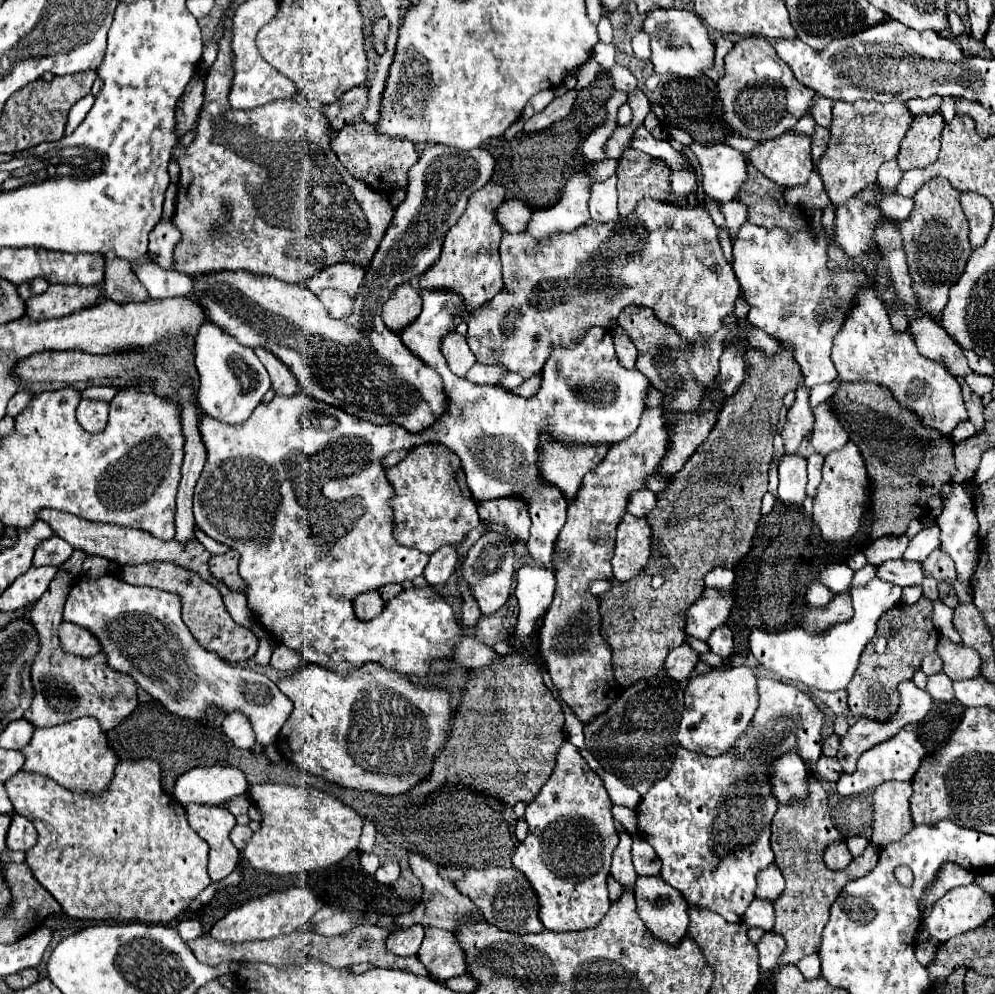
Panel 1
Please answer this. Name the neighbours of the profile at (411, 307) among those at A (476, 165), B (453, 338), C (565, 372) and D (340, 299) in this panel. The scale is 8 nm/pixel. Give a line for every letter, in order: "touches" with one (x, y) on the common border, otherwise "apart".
A: touches (382, 306)
B: apart
C: touches (416, 316)
D: apart

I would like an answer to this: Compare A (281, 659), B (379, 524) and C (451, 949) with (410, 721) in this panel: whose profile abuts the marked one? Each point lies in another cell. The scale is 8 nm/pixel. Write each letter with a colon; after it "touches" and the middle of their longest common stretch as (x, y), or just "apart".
A: touches (297, 670)
B: touches (358, 668)
C: apart

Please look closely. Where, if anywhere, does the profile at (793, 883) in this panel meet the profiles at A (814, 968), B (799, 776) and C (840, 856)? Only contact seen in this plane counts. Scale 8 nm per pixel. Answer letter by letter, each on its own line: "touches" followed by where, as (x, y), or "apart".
A: touches (806, 955)
B: touches (799, 798)
C: touches (824, 862)

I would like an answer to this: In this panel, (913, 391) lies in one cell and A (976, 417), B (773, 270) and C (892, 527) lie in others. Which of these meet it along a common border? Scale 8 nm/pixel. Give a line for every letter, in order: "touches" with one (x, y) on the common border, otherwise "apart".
A: touches (964, 400)
B: touches (838, 332)
C: touches (898, 404)

